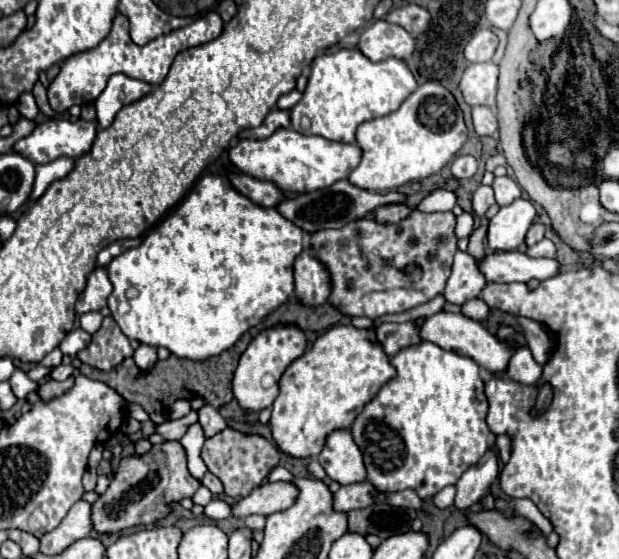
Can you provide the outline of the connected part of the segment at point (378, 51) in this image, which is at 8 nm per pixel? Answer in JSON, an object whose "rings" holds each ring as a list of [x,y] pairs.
{"rings":[[[379,19],[361,31],[359,49],[371,61],[383,61],[389,57],[409,59],[415,51],[415,39],[401,25]]]}

